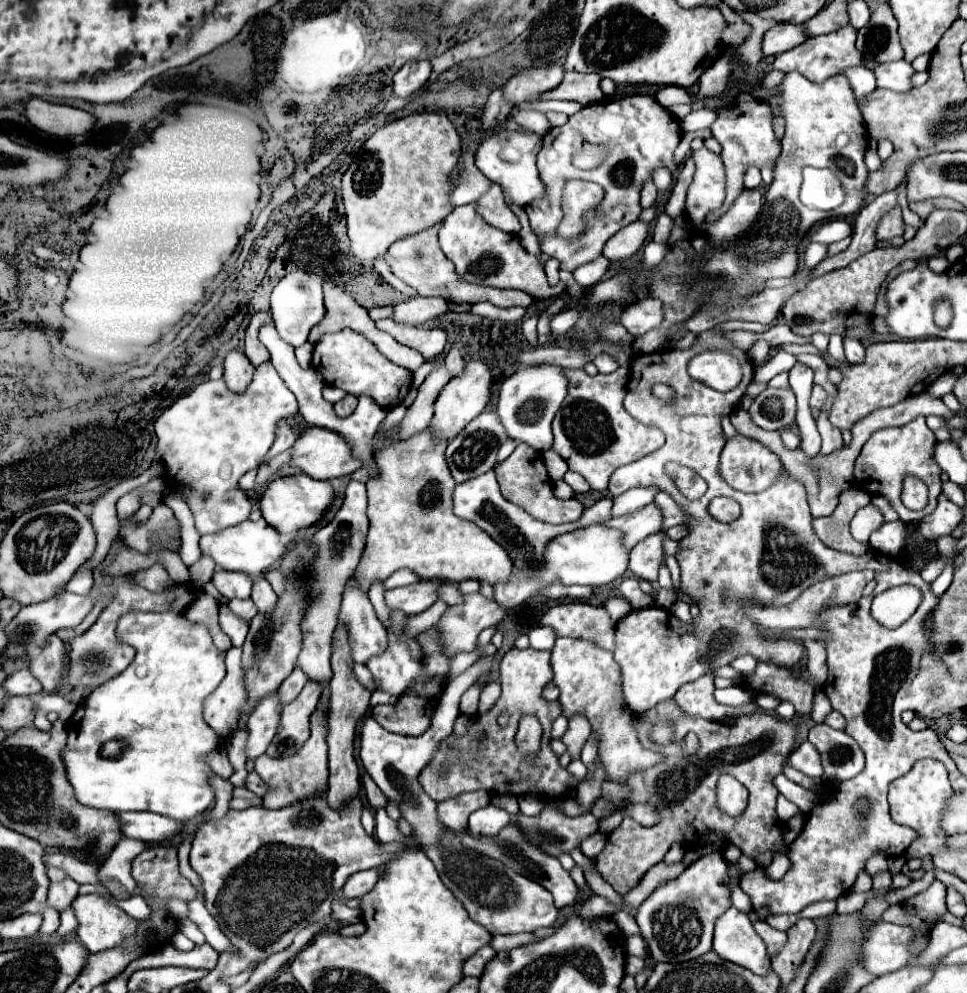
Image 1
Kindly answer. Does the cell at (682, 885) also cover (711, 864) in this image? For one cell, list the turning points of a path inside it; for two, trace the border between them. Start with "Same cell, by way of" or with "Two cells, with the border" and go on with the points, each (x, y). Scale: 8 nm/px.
Same cell, by way of (700, 882)

